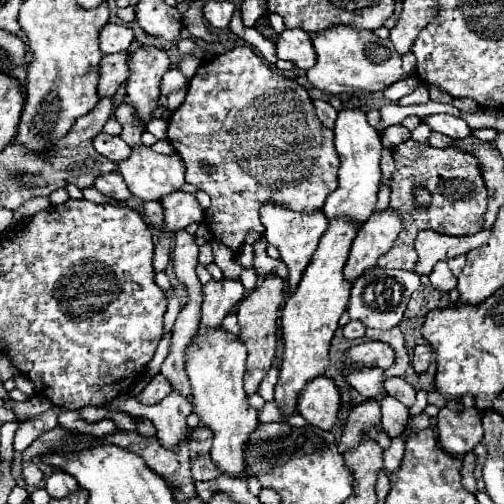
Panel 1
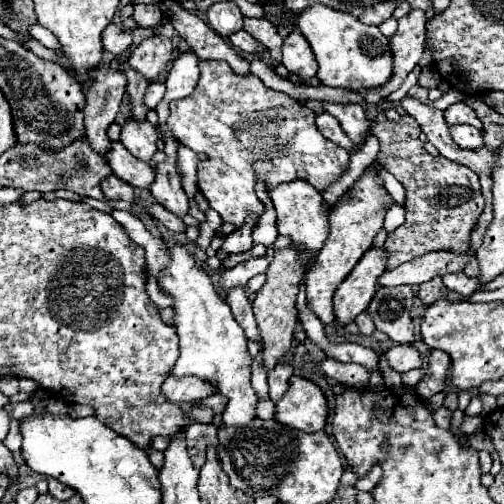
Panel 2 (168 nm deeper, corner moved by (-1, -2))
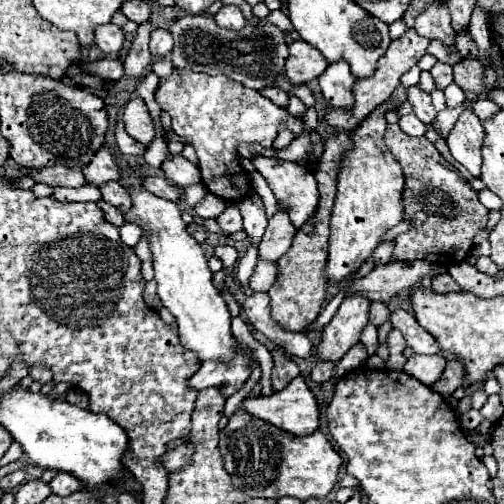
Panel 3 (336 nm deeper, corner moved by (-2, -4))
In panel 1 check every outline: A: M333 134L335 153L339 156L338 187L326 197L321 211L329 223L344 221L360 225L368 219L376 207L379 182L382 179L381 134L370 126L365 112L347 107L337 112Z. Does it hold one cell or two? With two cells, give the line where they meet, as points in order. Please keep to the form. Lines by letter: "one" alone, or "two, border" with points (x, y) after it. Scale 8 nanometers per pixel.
A: one

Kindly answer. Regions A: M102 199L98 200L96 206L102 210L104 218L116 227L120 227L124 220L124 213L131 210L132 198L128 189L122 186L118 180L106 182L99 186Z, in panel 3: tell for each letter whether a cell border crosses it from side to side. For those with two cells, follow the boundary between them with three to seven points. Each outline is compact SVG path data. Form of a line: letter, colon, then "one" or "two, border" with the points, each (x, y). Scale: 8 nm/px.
A: two, border (100, 199), (110, 203), (123, 214)

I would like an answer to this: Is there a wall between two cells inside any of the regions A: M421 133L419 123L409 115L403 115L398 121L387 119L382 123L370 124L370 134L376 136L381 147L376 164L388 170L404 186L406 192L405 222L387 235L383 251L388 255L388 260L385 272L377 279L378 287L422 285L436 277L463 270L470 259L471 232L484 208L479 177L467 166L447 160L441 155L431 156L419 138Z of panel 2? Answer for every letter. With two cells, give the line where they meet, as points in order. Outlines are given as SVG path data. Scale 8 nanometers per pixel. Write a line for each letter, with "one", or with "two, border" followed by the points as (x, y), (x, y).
A: two, border (469, 251), (454, 253), (446, 250), (434, 250), (404, 261), (394, 268), (386, 269)

